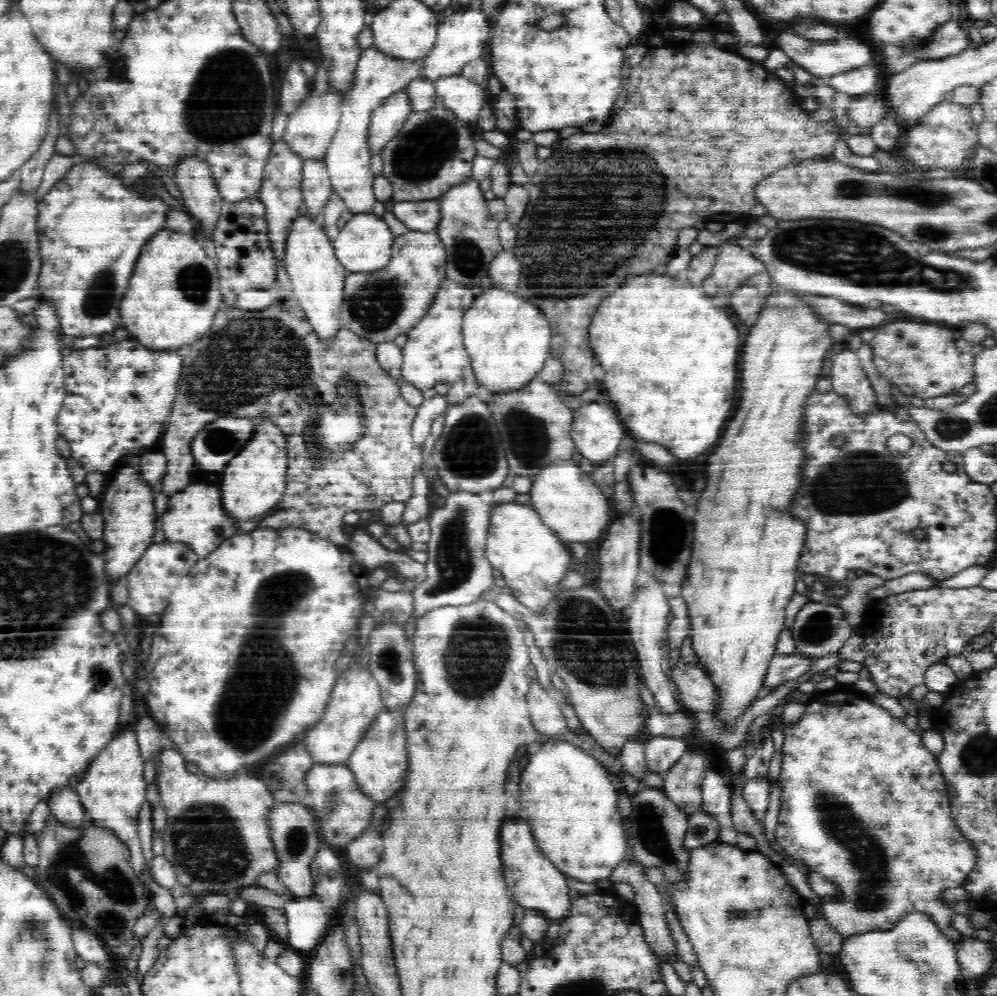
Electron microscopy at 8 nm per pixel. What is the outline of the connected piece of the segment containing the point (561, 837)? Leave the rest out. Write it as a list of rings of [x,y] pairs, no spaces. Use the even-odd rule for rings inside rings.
[[[556,742],[542,744],[542,748],[530,758],[522,770],[520,790],[522,790],[522,810],[520,818],[528,820],[534,840],[542,854],[555,864],[567,877],[584,883],[595,883],[602,878],[609,878],[626,856],[626,838],[622,820],[616,808],[616,788],[608,780],[605,766],[600,766],[589,752],[578,746]]]

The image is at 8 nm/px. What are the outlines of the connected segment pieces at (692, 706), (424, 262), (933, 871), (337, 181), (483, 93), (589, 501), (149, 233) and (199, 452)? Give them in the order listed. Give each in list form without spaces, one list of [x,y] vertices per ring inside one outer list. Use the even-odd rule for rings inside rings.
[[[680,659],[671,668],[670,678],[678,688],[678,697],[683,701],[683,706],[694,713],[711,713],[719,705],[719,690],[714,686],[713,680],[695,664]]]
[[[409,230],[405,234],[399,235],[393,240],[391,260],[389,264],[381,268],[376,272],[367,273],[350,273],[347,275],[347,279],[344,281],[344,294],[343,301],[341,302],[340,309],[340,319],[343,320],[344,327],[356,333],[358,336],[364,338],[364,340],[369,340],[373,343],[382,343],[383,341],[393,341],[399,334],[405,334],[409,330],[414,328],[415,323],[420,322],[420,319],[426,312],[428,312],[429,305],[432,304],[433,298],[436,296],[437,289],[440,288],[440,284],[447,279],[447,250],[444,248],[443,241],[439,239],[438,233],[435,230],[430,232],[418,232],[414,230]]]
[[[852,689],[815,693],[806,703],[806,710],[802,718],[798,722],[790,724],[790,726],[785,726],[783,732],[785,738],[781,749],[783,760],[779,777],[779,784],[782,790],[780,796],[782,804],[780,804],[779,817],[775,829],[775,840],[780,844],[780,848],[783,848],[782,855],[789,855],[793,859],[799,859],[806,867],[809,867],[809,870],[818,872],[818,874],[825,877],[829,883],[835,886],[833,895],[825,895],[824,898],[821,898],[822,916],[828,920],[828,924],[836,932],[839,932],[843,938],[848,938],[862,935],[870,932],[870,930],[890,930],[908,913],[926,912],[930,913],[932,919],[934,919],[935,923],[939,925],[939,928],[942,929],[948,938],[957,942],[964,938],[963,934],[952,926],[954,910],[948,906],[948,903],[940,895],[946,888],[964,887],[966,877],[969,876],[969,872],[974,868],[977,861],[976,847],[964,835],[962,829],[955,824],[955,819],[951,813],[948,791],[945,790],[944,777],[942,777],[940,767],[937,766],[937,755],[933,755],[926,748],[926,745],[923,744],[923,739],[918,734],[914,734],[899,718],[892,716],[891,712],[888,712],[886,708],[872,703],[868,698],[856,694]]]
[[[371,46],[362,52],[358,58],[354,84],[352,88],[342,96],[341,120],[338,132],[328,148],[323,159],[327,166],[333,190],[344,202],[350,212],[372,213],[376,204],[376,196],[373,192],[375,174],[371,171],[372,155],[368,147],[370,137],[370,118],[375,108],[381,105],[392,94],[414,79],[420,79],[420,72],[424,66],[424,59],[414,62],[399,62],[394,58],[387,58],[375,46]]]
[[[462,74],[436,79],[434,83],[439,104],[448,108],[462,123],[474,128],[480,110],[487,104],[487,89]]]
[[[572,460],[552,462],[532,479],[529,491],[531,506],[536,509],[543,523],[553,530],[562,541],[588,542],[602,536],[609,528],[610,504],[608,497],[594,484],[584,470]]]
[[[92,164],[72,166],[65,178],[41,198],[37,209],[36,230],[44,262],[37,290],[40,291],[41,300],[49,302],[55,308],[67,341],[82,336],[98,337],[122,327],[119,308],[123,296],[130,290],[134,264],[148,240],[165,228],[166,212],[168,206],[160,198],[146,200],[140,196],[140,192],[128,192],[122,186],[120,178],[112,178],[112,174],[106,174],[102,166]]]
[[[236,416],[207,419],[191,441],[192,454],[202,470],[225,470],[252,437],[253,430],[253,419]]]

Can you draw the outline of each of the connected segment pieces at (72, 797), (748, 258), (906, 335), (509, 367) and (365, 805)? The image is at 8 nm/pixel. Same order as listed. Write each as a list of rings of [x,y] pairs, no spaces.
[[[70,786],[60,787],[46,799],[51,815],[65,827],[78,828],[87,825],[79,794]]]
[[[724,243],[719,248],[719,259],[712,267],[711,277],[719,287],[716,296],[730,296],[738,286],[754,274],[765,272],[765,265],[740,246]]]
[[[911,321],[884,324],[868,333],[868,343],[875,356],[887,360],[886,377],[906,396],[934,398],[951,395],[962,390],[974,378],[971,352],[956,349],[955,330],[934,323]]]
[[[492,287],[477,294],[464,313],[461,326],[476,382],[491,394],[522,390],[536,378],[551,356],[550,325],[534,304],[524,302],[516,294]]]
[[[314,764],[310,771],[307,772],[305,783],[307,785],[307,805],[312,808],[314,806],[314,814],[317,819],[319,828],[322,828],[320,836],[323,842],[330,842],[330,846],[345,847],[352,839],[358,838],[364,831],[370,828],[372,824],[372,808],[374,802],[367,793],[359,788],[355,775],[345,764]]]

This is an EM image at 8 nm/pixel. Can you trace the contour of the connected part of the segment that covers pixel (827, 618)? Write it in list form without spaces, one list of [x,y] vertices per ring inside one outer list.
[[[813,601],[798,612],[791,632],[796,652],[812,660],[836,654],[854,635],[841,608]]]

